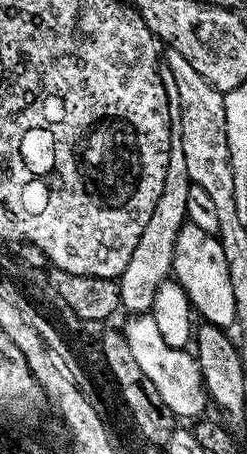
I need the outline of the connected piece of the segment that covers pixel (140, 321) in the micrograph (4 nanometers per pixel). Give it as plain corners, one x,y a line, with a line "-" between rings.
149,312
135,314
127,319
126,326
121,327
121,332
128,340
128,348
132,348
132,356
136,356
136,364
140,364
144,376
152,380
164,404
172,408
175,419
201,419
205,415
202,413
206,410
206,404
208,406
208,395
205,386
202,385
202,373
198,367
197,357
189,349
172,348
172,344
167,344
164,336
160,336
160,328
156,328
153,314

